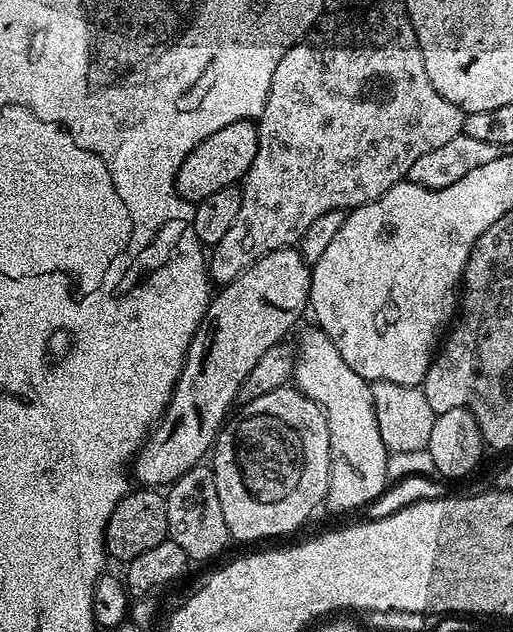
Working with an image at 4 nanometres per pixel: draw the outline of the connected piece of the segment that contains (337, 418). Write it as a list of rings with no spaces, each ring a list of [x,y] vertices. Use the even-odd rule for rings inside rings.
[[[320,329],[305,331],[301,335],[301,344],[295,347],[292,382],[298,391],[303,392],[311,401],[321,406],[321,412],[327,417],[329,430],[329,492],[325,494],[325,503],[333,511],[353,511],[356,507],[365,507],[373,503],[385,491],[385,483],[389,479],[387,461],[390,452],[383,445],[383,437],[379,437],[379,421],[375,421],[375,405],[373,404],[373,388],[370,380],[359,377],[343,357],[339,357],[339,349]]]

